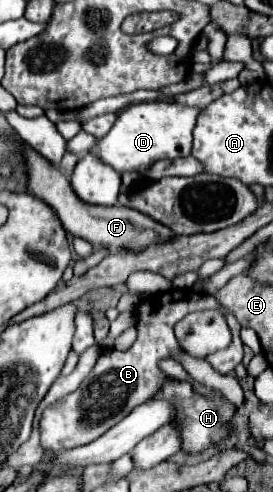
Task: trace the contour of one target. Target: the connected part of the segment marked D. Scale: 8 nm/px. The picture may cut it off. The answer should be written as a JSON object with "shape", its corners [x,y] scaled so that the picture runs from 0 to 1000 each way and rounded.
{"shape":[[[645,205],[484,209],[440,230],[403,270],[359,287],[344,311],[425,348],[498,352],[535,348],[586,323],[689,319],[703,303],[703,262],[718,258],[733,230],[740,222],[696,222],[689,213],[652,213]]]}

